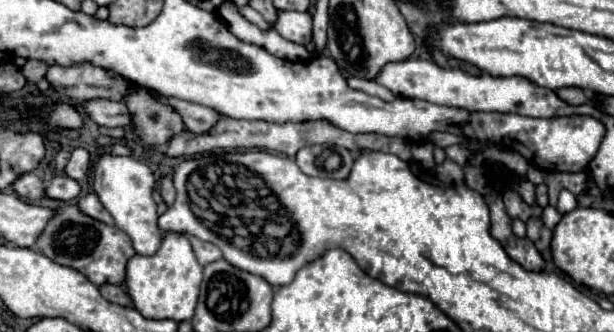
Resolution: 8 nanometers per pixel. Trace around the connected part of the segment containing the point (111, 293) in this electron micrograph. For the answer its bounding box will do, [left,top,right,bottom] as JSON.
[99,284,131,306]

